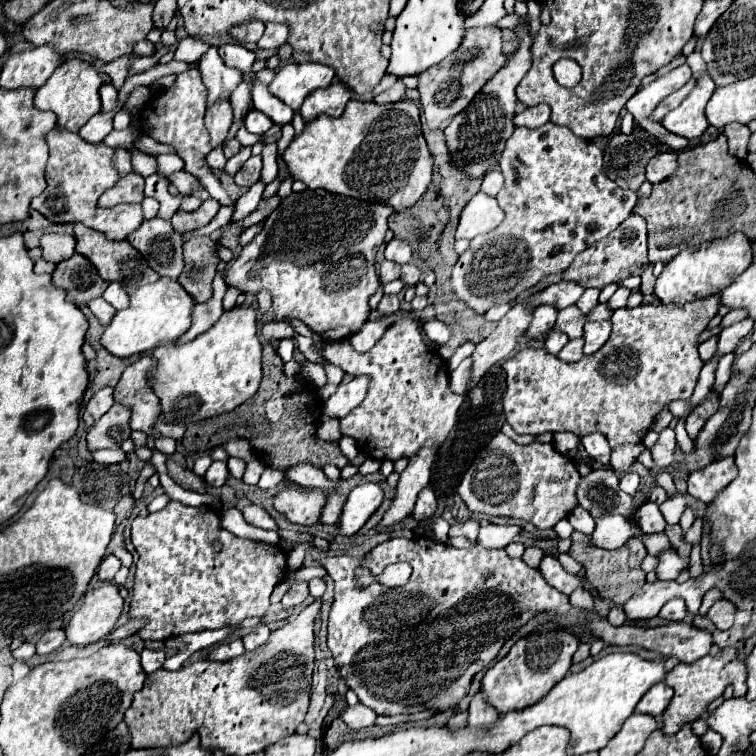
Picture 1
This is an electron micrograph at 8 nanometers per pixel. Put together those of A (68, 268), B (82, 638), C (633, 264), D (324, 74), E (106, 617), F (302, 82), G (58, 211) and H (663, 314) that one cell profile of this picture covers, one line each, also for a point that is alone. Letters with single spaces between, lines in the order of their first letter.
A
B E
C
D F
G
H

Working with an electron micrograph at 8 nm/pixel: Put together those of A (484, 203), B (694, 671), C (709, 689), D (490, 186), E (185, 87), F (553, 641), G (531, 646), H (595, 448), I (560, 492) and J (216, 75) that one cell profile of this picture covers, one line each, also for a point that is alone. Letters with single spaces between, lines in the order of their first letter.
A
B C
D
E
F G
H
I
J

